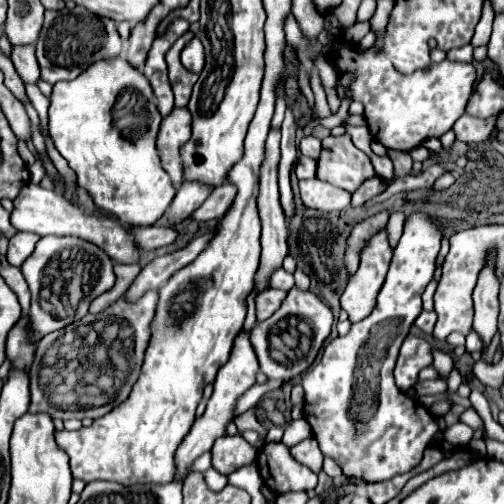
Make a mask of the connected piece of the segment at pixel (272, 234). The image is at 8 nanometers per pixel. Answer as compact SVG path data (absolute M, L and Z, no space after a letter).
M270 128L268 140L266 140L266 154L264 154L264 164L260 166L260 196L258 196L258 212L260 212L260 222L262 222L262 256L260 256L260 268L256 272L256 292L262 292L268 288L268 278L270 274L282 266L284 256L288 254L286 248L286 226L284 226L284 212L280 206L280 196L278 196L278 162L280 162L280 130Z

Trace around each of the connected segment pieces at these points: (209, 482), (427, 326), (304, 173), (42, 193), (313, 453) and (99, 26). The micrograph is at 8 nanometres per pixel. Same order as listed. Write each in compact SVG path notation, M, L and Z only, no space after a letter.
M206 470L206 472L204 472L204 480L206 480L206 486L212 488L214 492L220 492L220 490L228 484L226 476L220 474L220 472L214 472L214 470Z
M432 310L432 312L422 312L418 318L416 318L416 322L414 322L424 334L432 334L432 330L434 330L434 324L436 324L436 312Z
M300 156L296 162L296 176L298 176L298 180L314 178L316 176L316 160L308 158L308 156Z
M26 184L20 190L20 196L16 196L14 200L14 210L10 212L10 224L16 230L26 230L26 232L34 232L38 236L78 236L84 238L96 246L100 246L110 258L114 258L120 264L132 264L138 262L138 248L132 242L130 236L130 228L124 224L118 224L118 220L108 218L108 216L100 216L100 218L90 218L86 216L76 204L72 204L68 198L46 190L42 186L36 184Z
M306 438L306 440L302 440L300 444L292 446L290 450L292 450L294 458L296 458L300 464L310 466L312 472L318 474L318 472L322 470L322 458L324 458L324 456L322 456L322 452L320 452L320 448L318 448L318 444L316 444L314 438Z
M76 6L74 10L48 10L44 16L44 28L36 42L36 58L42 70L42 80L56 84L62 80L74 80L90 64L98 60L110 60L120 56L122 38L116 30L116 22L104 16L96 16L86 8Z

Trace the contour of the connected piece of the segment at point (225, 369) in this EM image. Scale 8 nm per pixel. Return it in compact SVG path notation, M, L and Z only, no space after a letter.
M240 332L236 342L234 342L234 348L232 348L232 354L230 354L230 360L218 370L218 376L216 376L216 382L214 382L214 394L212 398L208 400L208 406L206 406L206 412L196 418L192 430L188 432L186 440L182 442L182 446L178 448L178 454L176 454L176 480L180 476L186 474L188 466L204 452L208 452L214 444L216 438L224 436L224 428L226 424L232 420L232 412L234 412L234 406L236 406L236 400L240 394L244 394L250 386L256 384L256 372L258 372L258 360L256 360L256 354L252 350L252 344L248 340L248 334L246 332Z

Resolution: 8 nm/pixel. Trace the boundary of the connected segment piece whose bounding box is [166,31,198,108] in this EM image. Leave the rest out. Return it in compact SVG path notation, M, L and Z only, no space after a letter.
M188 31L182 35L172 48L166 52L166 64L168 67L168 78L170 78L170 86L174 92L174 106L176 108L184 108L188 102L188 96L192 92L192 86L198 80L198 74L188 72L182 64L180 64L180 53L186 43L188 43L195 34Z

